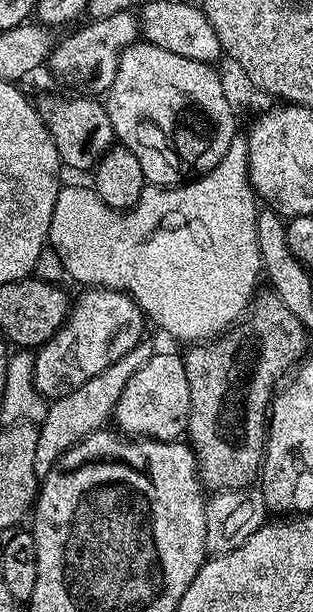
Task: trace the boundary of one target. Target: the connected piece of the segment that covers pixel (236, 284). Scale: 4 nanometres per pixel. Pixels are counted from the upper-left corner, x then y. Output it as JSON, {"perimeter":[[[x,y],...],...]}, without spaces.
{"perimeter":[[[238,134],[233,139],[233,145],[223,154],[223,162],[215,166],[206,176],[199,176],[196,180],[190,180],[180,186],[172,188],[158,188],[146,186],[141,191],[139,202],[134,208],[123,212],[117,212],[108,208],[92,187],[76,188],[75,185],[66,183],[55,198],[55,210],[51,214],[51,226],[49,227],[48,247],[53,248],[59,256],[62,266],[65,267],[65,276],[70,280],[78,280],[89,288],[110,288],[116,292],[124,292],[130,296],[150,321],[153,320],[169,336],[182,340],[182,345],[192,346],[198,342],[212,342],[223,332],[228,332],[234,324],[238,323],[248,313],[255,297],[258,295],[257,279],[262,279],[261,255],[257,245],[257,214],[259,201],[249,184],[249,142],[244,135]]]}

